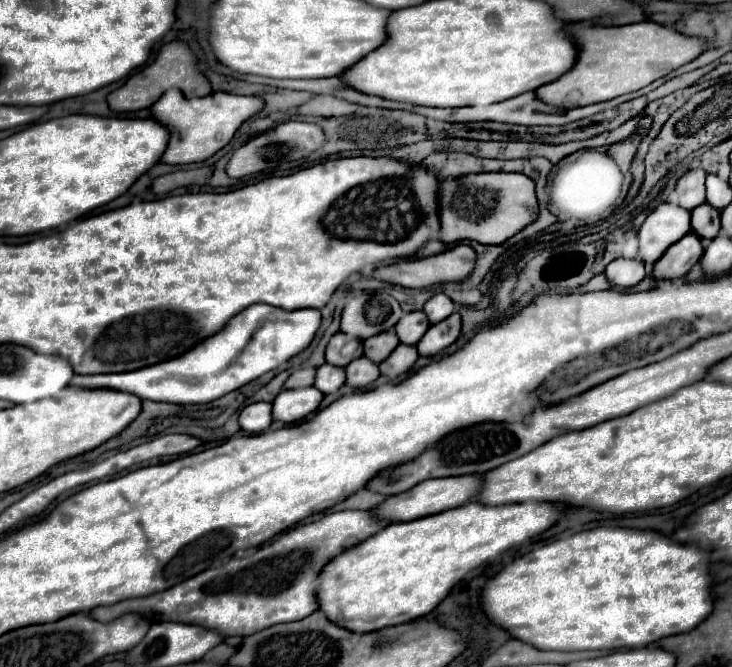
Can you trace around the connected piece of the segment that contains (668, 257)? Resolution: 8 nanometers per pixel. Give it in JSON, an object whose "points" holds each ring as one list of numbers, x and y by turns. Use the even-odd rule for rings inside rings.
{"points":[[690,231,688,235,684,235,680,241,676,241,664,255,660,261,656,261,652,275,656,279,676,279,686,275,694,263,700,261,704,253,702,247,702,239]]}

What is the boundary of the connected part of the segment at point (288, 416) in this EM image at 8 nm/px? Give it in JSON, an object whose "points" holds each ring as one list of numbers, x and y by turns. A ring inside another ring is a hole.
{"points":[[304,387,304,389,282,389,278,397,274,399,272,415,278,421,294,423,310,413,314,413,322,401,322,393,316,387]]}

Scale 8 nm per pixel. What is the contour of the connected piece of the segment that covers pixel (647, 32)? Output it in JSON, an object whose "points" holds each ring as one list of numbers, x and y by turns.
{"points":[[580,21,568,25,568,33,578,45,578,61,572,71,568,71,558,81,542,85,536,95,550,105,572,109,592,103,610,101,618,95,638,91,652,81,666,77,674,69,694,61,706,51,702,37,690,37,676,33,670,25,660,25,654,21,642,21,622,27,594,25,590,21]]}

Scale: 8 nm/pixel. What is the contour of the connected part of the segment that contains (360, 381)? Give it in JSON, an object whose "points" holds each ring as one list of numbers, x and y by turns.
{"points":[[366,355,358,357,346,367,346,383,354,387,366,387,380,377,380,369]]}

